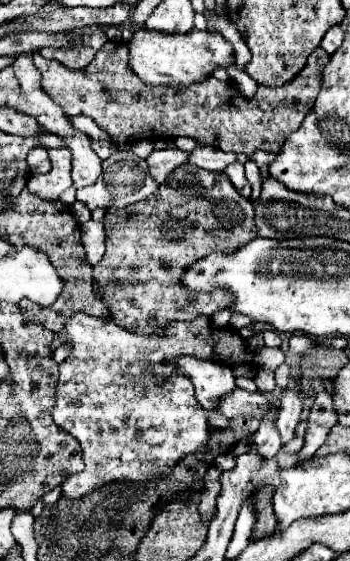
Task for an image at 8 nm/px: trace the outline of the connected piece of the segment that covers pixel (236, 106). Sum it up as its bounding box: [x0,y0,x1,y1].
[34,41,328,157]

